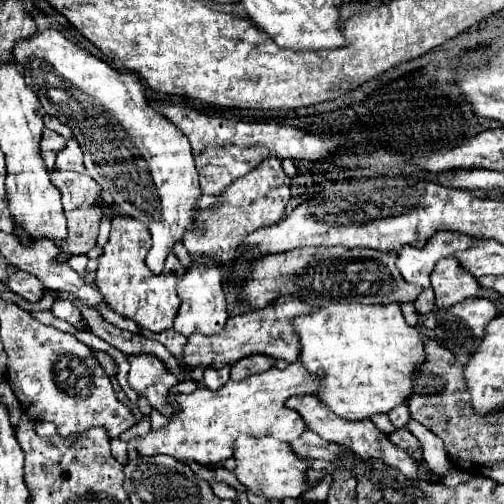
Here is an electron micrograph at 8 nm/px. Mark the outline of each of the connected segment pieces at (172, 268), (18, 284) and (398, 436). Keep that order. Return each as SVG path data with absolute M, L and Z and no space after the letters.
M117 216L111 224L111 238L103 248L103 256L99 256L97 268L97 290L103 294L107 304L121 316L137 322L141 328L151 332L163 332L173 326L177 316L177 308L181 304L177 296L177 282L185 274L185 268L179 264L175 254L165 262L165 270L161 276L153 276L145 264L145 254L151 248L149 230L133 218Z
M15 270L9 280L7 280L7 288L19 296L23 296L27 302L39 302L45 294L45 286L41 284L41 280L29 272L21 272Z
M405 428L395 430L393 434L389 434L389 438L393 440L393 444L397 444L397 446L403 448L403 450L421 450L419 440L417 440L409 430L405 430Z

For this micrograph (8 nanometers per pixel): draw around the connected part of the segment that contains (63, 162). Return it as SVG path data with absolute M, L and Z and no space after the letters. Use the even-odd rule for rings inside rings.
M75 138L67 140L67 148L61 150L57 154L57 162L55 162L55 170L75 170L75 172L83 172L83 152L79 148L79 142Z

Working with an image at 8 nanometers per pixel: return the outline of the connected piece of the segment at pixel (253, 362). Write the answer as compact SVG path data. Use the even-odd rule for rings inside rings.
M261 354L247 356L245 360L239 360L237 364L231 366L231 380L243 380L247 376L265 372L273 366L275 366L275 358L271 358L271 356L261 356Z

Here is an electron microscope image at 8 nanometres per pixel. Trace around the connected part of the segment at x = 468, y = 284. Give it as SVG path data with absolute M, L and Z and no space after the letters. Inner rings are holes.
M453 256L437 264L437 268L431 274L431 286L435 290L439 308L455 306L465 298L485 296L483 288L477 284L477 278L471 272L467 272Z

